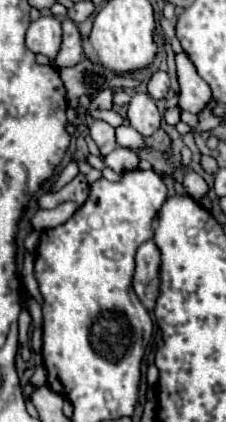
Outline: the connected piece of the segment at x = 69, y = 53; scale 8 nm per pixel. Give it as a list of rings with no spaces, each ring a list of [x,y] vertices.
[[[64,19],[62,29],[64,29],[64,39],[62,39],[60,53],[56,57],[58,69],[74,67],[82,59],[82,37],[80,37],[78,25],[74,25],[74,21],[70,19]]]

